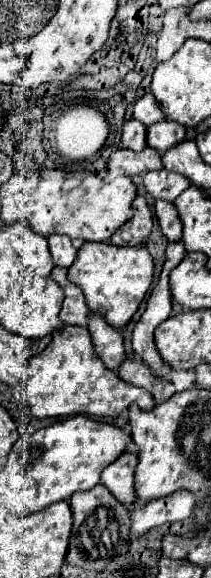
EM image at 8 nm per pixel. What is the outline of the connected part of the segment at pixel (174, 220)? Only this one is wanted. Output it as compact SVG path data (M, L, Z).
M157 201L155 203L155 215L161 225L161 233L167 237L169 243L181 241L181 221L177 217L177 211L173 209L173 203Z

